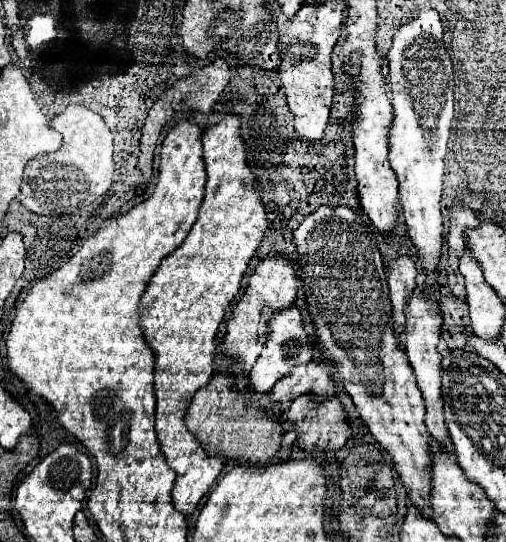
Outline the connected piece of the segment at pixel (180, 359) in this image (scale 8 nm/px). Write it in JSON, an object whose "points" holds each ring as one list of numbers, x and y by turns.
{"points":[[225,115,203,135,207,185,199,219,185,243,161,261,141,299,141,325,149,347,155,351,157,393,157,437,161,453,177,473,173,505,191,515,201,497,223,471,225,457,209,455,185,425,185,413,195,391,205,387,213,375,215,339,231,301,239,293,243,273,267,229,267,207,263,205,257,175,247,165,246,149,237,115]]}

